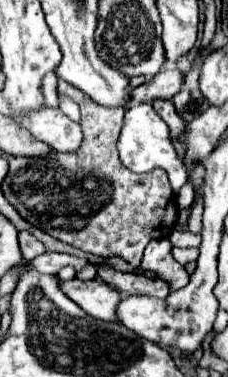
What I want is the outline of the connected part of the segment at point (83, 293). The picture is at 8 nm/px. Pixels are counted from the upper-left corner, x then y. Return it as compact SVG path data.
M67 280L63 282L65 294L79 304L89 316L95 316L97 320L105 322L119 322L117 318L117 304L121 302L121 296L115 286L99 282L99 280Z

